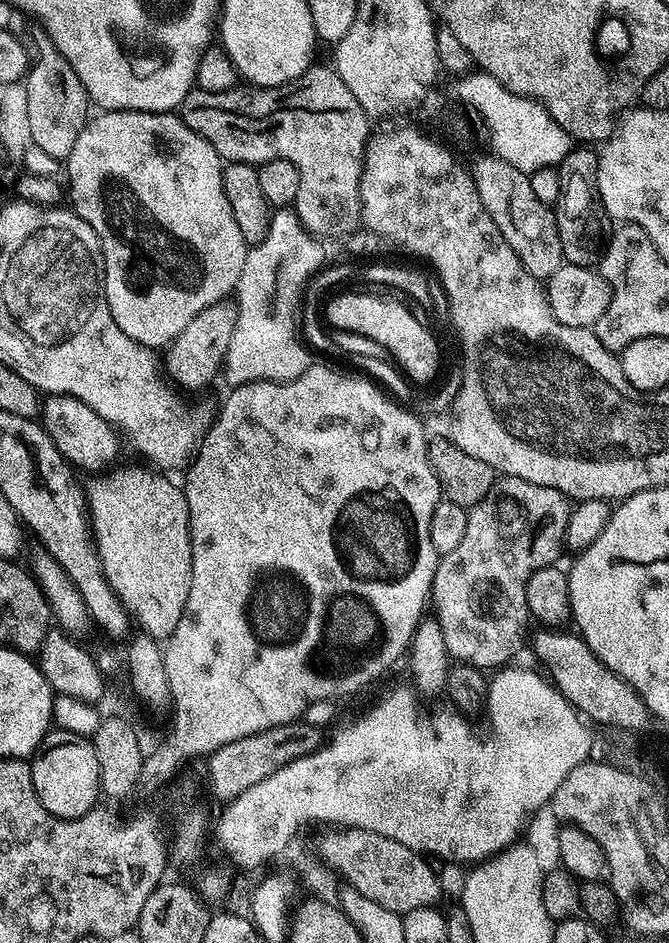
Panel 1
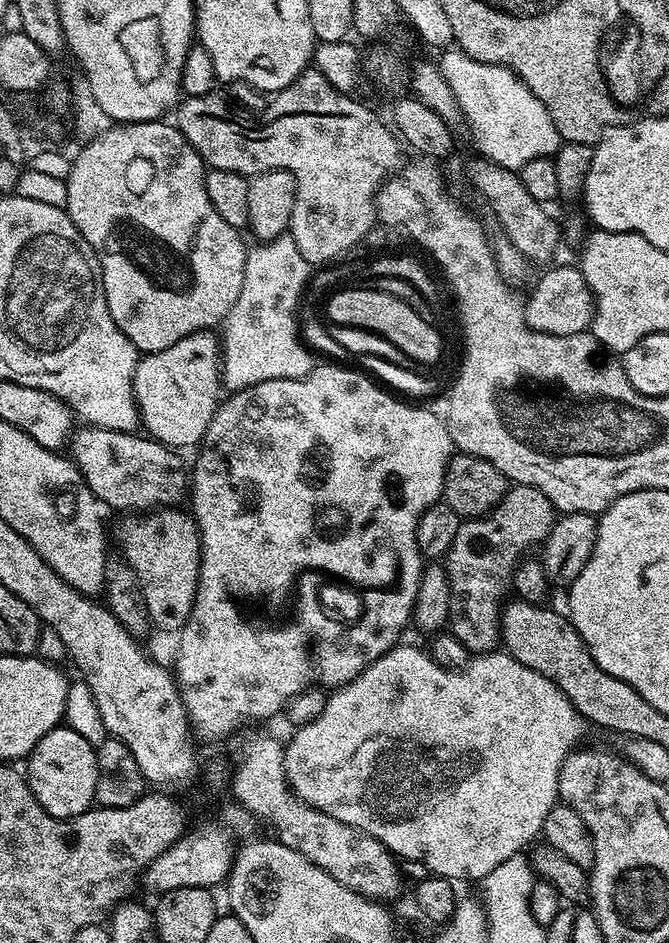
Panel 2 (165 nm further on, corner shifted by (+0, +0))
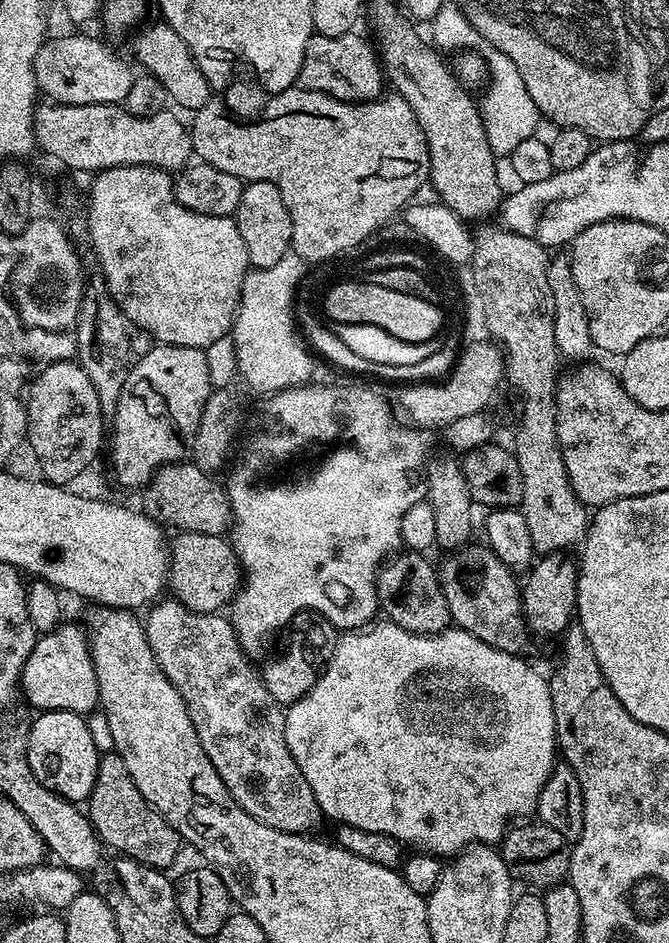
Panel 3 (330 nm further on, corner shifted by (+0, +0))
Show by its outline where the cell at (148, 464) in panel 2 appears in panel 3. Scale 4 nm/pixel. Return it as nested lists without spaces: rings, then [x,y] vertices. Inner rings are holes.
[[[173,462],[160,465],[142,492],[144,515],[149,516],[161,526],[173,524],[176,530],[224,536],[230,528],[232,511],[225,485],[221,481],[219,484],[218,481],[211,480],[212,478],[195,462]]]

